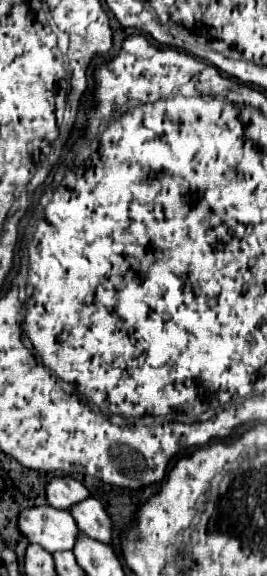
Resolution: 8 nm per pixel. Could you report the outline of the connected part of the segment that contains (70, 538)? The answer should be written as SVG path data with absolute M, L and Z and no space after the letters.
M49 505L25 509L19 515L19 529L31 543L41 545L49 553L73 549L79 535L73 515L69 511L57 511Z

